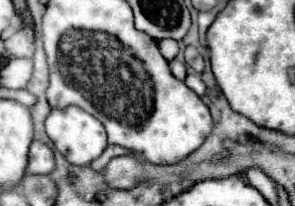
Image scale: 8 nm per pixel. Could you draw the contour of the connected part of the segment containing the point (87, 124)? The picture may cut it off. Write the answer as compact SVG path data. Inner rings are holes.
M65 107L65 109L53 109L45 121L45 129L49 139L53 141L55 149L71 163L71 165L89 165L93 159L97 159L103 149L107 147L107 133L105 127L87 111L79 107Z

